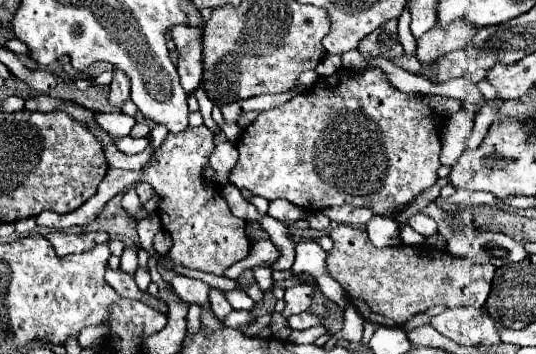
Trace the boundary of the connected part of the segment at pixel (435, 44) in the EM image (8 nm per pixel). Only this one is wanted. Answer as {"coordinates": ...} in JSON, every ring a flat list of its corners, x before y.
{"coordinates":[[456,19,454,23,446,27,432,27,426,35,422,35,418,43,418,59,420,63,426,63,430,59,442,57,448,51,462,49,470,43,474,37,476,27,470,27,470,23,462,23,462,19]]}

